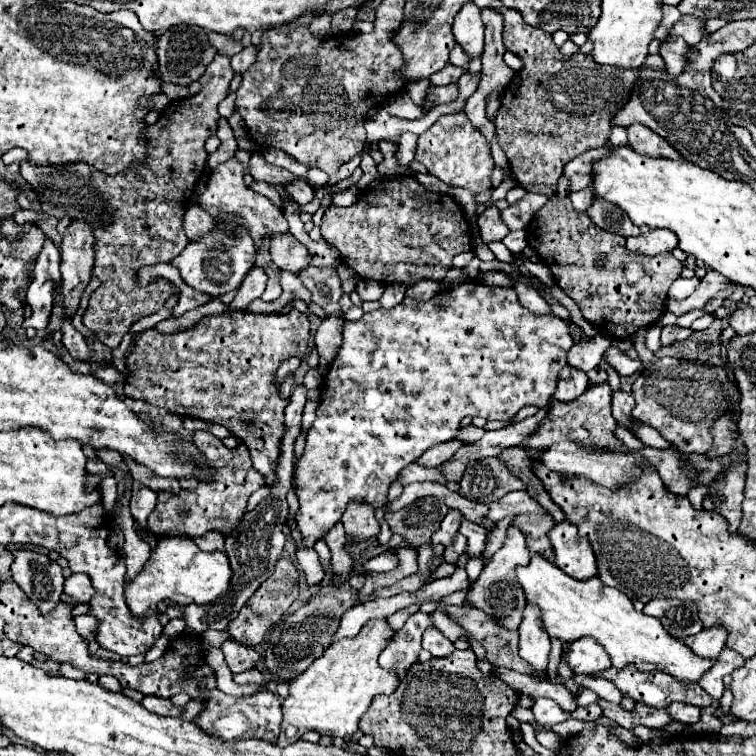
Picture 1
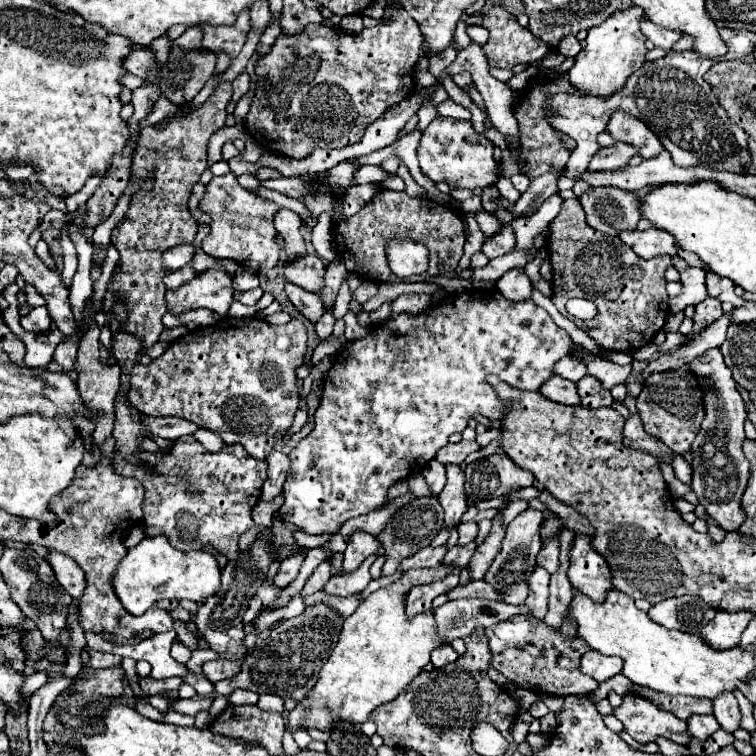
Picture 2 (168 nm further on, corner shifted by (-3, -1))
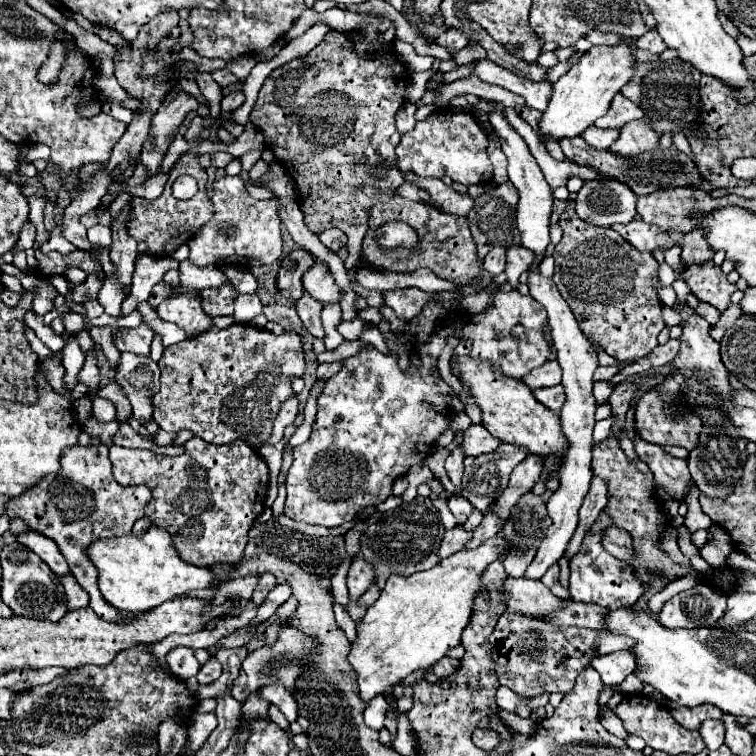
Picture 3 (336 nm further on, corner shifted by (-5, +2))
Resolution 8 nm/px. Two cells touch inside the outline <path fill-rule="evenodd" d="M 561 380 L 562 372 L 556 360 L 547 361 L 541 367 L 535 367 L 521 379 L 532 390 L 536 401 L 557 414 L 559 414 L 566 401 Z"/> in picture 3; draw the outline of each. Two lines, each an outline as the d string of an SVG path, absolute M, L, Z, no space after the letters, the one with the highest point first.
M556 360L547 361L541 367L535 367L521 379L525 385L528 385L530 390L540 387L552 387L561 384L561 380L562 372Z
M562 384L534 389L532 390L532 394L536 398L536 401L542 403L544 407L548 407L548 409L557 414L559 414L566 401L566 394Z

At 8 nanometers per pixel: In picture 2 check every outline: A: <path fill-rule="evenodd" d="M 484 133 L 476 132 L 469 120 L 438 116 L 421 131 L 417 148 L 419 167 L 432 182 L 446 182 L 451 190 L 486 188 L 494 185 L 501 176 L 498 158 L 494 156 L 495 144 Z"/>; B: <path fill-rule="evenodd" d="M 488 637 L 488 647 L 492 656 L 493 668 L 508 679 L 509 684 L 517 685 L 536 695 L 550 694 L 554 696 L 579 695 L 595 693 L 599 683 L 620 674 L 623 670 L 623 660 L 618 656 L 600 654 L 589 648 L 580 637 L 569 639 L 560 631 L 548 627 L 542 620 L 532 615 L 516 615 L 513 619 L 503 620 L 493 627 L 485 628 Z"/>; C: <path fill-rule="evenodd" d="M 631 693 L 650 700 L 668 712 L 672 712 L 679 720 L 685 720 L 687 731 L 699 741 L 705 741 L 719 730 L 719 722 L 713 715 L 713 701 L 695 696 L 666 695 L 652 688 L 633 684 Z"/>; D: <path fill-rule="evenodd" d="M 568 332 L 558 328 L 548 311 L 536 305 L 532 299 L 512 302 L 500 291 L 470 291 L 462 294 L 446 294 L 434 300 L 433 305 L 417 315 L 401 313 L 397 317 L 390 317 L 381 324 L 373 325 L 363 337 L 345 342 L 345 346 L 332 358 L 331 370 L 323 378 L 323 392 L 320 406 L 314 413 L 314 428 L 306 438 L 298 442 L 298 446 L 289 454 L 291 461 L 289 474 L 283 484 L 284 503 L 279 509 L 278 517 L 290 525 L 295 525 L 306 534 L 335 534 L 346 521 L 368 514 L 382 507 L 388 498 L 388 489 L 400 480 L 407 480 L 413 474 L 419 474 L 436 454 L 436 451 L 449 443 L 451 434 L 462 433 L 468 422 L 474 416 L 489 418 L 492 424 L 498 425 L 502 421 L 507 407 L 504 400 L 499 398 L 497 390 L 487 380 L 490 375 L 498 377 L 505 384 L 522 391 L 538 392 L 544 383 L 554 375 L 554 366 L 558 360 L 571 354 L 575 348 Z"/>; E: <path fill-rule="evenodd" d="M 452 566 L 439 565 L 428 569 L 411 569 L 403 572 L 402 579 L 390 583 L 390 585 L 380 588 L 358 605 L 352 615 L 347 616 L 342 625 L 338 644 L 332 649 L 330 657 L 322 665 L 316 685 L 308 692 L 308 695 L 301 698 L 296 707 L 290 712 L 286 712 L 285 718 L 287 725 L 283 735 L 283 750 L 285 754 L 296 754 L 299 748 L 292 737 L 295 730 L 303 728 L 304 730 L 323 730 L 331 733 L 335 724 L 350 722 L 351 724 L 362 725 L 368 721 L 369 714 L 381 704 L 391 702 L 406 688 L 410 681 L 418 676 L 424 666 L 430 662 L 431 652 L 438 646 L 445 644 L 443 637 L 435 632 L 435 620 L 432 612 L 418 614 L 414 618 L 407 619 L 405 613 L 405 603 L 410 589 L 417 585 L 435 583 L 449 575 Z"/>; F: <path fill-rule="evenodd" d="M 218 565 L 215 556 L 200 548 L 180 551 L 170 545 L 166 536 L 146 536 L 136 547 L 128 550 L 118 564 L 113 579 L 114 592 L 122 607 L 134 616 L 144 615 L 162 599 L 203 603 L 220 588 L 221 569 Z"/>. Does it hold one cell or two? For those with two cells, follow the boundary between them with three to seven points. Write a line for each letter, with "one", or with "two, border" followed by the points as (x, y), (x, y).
A: one
B: two, border (591, 649), (588, 649), (581, 656), (578, 668), (598, 683)
C: two, border (712, 714), (693, 714), (685, 720)
D: one
E: one
F: one

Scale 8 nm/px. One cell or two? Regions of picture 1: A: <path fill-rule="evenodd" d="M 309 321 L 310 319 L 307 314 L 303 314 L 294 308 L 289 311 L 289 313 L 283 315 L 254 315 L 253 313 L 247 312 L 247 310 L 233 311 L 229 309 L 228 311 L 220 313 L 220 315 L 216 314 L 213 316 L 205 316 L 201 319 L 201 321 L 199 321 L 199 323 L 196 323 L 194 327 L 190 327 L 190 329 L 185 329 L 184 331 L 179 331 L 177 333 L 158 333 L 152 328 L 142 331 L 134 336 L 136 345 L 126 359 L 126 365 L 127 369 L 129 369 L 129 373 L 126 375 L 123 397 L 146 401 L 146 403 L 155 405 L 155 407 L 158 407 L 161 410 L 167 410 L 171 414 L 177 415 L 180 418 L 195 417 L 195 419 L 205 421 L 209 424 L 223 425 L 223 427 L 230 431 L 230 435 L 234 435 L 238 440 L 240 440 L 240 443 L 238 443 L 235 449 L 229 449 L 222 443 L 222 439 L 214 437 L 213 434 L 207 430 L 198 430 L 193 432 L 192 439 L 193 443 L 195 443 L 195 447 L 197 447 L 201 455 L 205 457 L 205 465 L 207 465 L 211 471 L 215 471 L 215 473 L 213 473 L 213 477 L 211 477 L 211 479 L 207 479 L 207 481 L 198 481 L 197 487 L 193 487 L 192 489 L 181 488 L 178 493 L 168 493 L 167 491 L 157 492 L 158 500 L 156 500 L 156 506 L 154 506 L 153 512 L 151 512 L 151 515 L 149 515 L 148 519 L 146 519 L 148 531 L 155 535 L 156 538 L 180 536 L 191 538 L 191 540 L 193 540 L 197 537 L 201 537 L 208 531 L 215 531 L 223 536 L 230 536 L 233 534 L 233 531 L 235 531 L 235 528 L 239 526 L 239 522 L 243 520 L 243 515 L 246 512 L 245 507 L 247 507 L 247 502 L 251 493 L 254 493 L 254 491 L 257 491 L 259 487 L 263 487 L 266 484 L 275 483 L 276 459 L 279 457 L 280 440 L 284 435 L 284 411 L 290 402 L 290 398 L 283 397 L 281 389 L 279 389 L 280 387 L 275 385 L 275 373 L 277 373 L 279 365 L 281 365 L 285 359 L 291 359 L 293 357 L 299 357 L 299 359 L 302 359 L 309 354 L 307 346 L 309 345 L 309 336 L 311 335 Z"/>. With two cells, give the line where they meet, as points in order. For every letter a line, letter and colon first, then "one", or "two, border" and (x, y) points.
A: two, border (240, 442), (245, 445), (252, 466), (264, 478), (266, 483)

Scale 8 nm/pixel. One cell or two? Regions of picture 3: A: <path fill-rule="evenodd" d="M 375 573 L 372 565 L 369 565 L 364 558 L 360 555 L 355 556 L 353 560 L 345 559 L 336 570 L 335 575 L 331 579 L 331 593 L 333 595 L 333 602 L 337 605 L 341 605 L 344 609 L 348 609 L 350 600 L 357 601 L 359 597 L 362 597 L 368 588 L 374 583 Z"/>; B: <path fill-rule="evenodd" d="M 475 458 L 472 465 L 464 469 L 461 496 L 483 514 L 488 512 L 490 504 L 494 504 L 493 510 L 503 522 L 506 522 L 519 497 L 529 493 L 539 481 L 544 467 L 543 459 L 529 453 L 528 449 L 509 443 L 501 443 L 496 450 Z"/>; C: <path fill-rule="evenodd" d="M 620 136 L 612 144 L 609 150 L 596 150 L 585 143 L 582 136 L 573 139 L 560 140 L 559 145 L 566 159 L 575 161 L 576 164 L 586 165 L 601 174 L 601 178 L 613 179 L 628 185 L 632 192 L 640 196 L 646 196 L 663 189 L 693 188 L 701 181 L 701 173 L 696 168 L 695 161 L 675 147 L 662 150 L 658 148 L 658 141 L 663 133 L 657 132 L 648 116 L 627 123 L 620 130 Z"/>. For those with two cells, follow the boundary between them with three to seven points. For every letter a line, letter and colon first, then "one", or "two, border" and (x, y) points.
A: two, border (351, 560), (346, 571), (346, 587), (348, 596), (351, 599)
B: two, border (529, 453), (511, 471), (505, 489), (494, 500), (494, 503)
C: two, border (657, 148), (651, 148), (636, 156), (618, 155), (609, 150)

